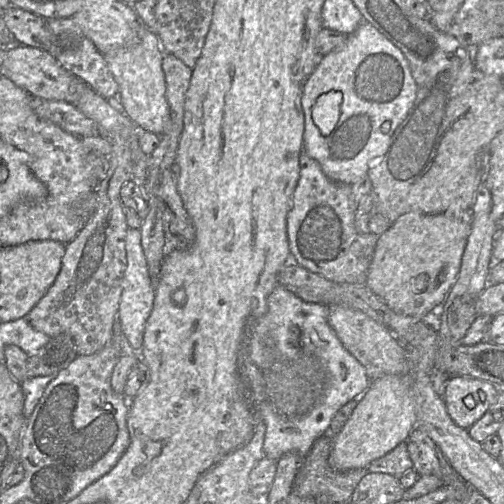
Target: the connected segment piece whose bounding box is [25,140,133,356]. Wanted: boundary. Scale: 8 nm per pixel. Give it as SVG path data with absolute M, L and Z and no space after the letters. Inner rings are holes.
M122 140L111 142L109 156L110 167L105 179L97 190L95 210L84 228L68 244L62 258L61 269L46 292L37 304L25 316L30 325L49 337L60 334L69 335L76 347L78 356L92 355L100 351L111 339L113 325L119 309L122 281L126 270L125 239L128 230L125 211L120 199L120 190L123 185L132 179L131 151Z

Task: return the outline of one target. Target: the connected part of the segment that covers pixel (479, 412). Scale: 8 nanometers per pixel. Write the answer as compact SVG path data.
M451 376L443 387L442 399L454 423L468 430L496 402L499 391L488 381Z

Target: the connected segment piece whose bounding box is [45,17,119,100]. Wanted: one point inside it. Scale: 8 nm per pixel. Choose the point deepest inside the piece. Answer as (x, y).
(77, 54)

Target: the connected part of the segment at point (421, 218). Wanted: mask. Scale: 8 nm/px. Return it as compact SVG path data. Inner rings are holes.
M418 212L401 215L389 229L378 236L365 284L395 313L422 319L429 312L441 307L456 282L470 230L471 212L465 215Z

